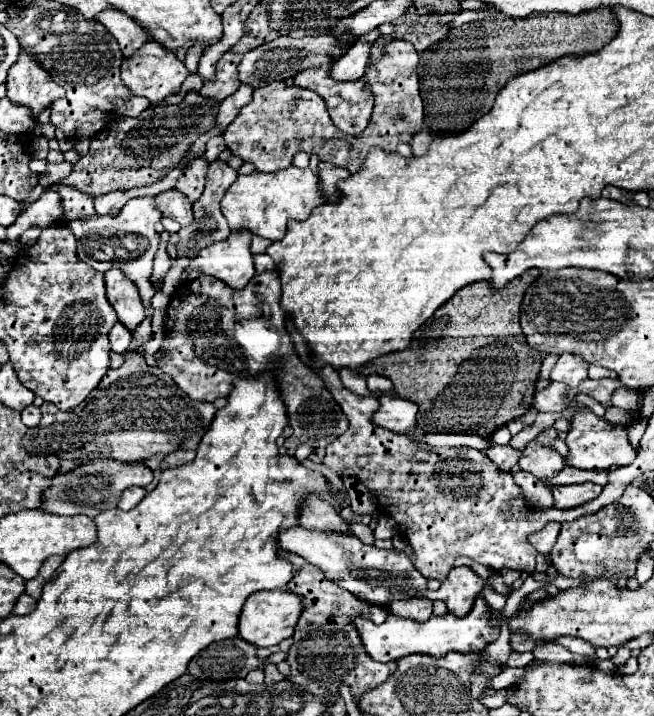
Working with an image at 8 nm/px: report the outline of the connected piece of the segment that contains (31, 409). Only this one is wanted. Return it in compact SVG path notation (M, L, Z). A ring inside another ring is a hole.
M28 405L24 411L22 411L22 423L26 425L26 427L36 427L38 423L40 423L40 407L36 407L36 405Z

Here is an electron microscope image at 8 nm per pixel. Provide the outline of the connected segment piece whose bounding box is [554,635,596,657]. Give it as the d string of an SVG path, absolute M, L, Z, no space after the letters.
M562 635L562 637L558 637L554 643L564 645L568 651L572 651L572 653L576 653L576 655L596 657L596 647L594 647L592 643L586 643L586 641L580 639L580 637L566 637L566 635Z

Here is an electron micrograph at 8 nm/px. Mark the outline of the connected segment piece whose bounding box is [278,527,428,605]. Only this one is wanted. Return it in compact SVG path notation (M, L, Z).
M292 527L280 533L280 547L302 555L308 563L316 565L324 571L324 575L340 587L348 589L358 599L364 599L374 605L386 605L392 595L410 595L416 597L428 589L428 579L420 575L420 571L410 563L404 553L398 551L382 551L374 545L364 545L354 535L334 535L330 531L308 531L304 527Z

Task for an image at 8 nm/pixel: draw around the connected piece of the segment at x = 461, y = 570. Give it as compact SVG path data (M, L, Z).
M454 567L442 587L438 591L430 591L430 599L444 601L452 615L462 617L472 609L472 603L480 595L482 587L484 579L470 567Z

